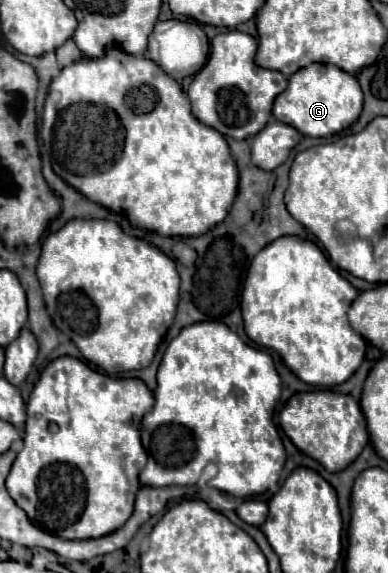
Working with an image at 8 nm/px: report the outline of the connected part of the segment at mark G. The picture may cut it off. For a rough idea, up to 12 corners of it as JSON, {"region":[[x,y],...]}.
{"region":[[313,63],[289,77],[273,117],[307,137],[351,127],[357,79]]}

